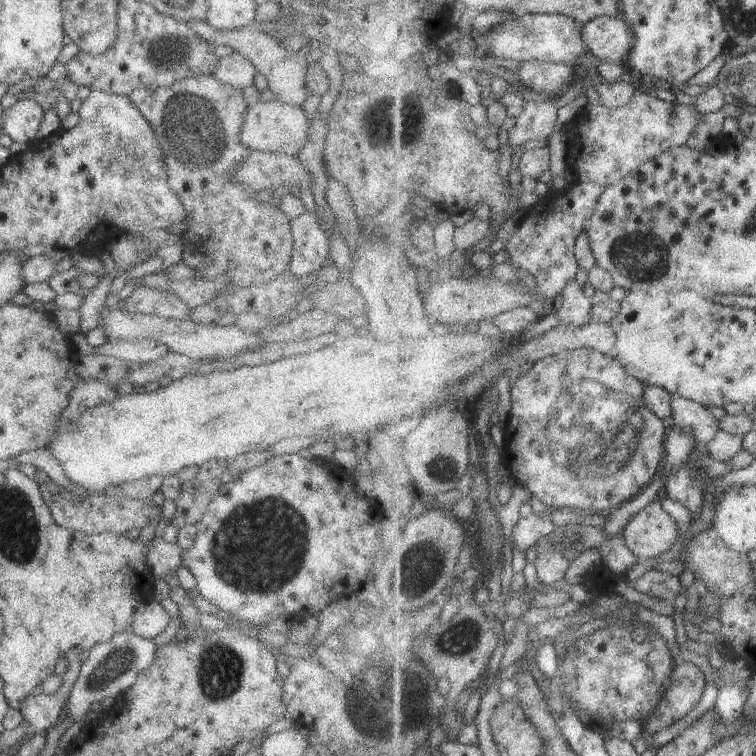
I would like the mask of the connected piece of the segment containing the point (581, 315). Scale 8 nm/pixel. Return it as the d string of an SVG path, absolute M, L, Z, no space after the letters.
M574 278L566 290L564 290L563 301L559 303L557 316L565 324L572 324L581 327L593 320L596 305L592 302L586 291Z

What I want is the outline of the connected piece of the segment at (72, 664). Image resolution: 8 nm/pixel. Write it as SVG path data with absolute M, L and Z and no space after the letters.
M70 648L64 654L69 665L67 672L62 676L62 685L56 694L31 693L24 698L19 711L35 733L46 732L58 722L58 718L62 714L73 685L80 673L82 664L82 661L80 661L81 650L81 648Z

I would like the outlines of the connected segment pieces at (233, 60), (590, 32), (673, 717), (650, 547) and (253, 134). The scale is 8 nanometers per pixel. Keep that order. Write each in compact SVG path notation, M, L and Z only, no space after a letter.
M234 51L230 56L220 57L213 77L242 91L253 84L257 72L258 69L248 58Z
M600 16L584 25L586 46L596 61L626 63L634 50L634 30L625 19Z
M696 664L677 665L672 688L658 707L657 717L652 718L646 726L650 734L664 732L698 706L708 686L706 675L707 670Z
M655 499L642 509L626 527L626 542L641 560L656 558L670 552L680 536L674 516Z
M260 99L254 106L247 107L239 138L251 151L297 156L308 142L310 124L311 120L303 108L282 102L280 99L273 101Z

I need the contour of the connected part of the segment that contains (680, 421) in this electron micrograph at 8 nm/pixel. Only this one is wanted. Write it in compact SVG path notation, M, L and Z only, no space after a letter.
M673 395L674 416L672 423L692 430L696 442L707 446L722 431L721 420L710 411L694 400L682 398L680 395Z

